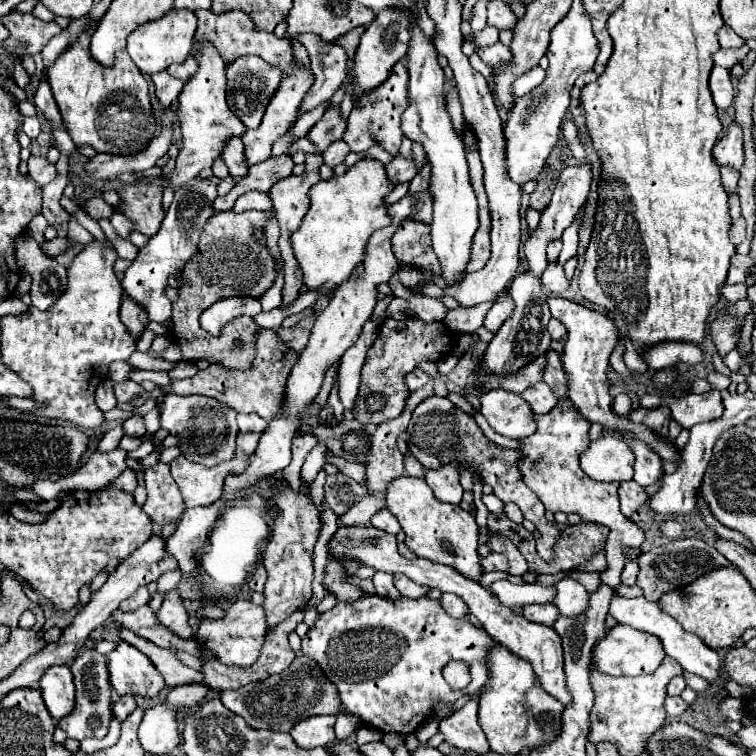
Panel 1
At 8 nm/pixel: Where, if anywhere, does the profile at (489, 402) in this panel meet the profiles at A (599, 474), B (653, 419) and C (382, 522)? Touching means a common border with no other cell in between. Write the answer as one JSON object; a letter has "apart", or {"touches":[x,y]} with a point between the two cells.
{"A":"apart","B":"apart","C":"apart"}

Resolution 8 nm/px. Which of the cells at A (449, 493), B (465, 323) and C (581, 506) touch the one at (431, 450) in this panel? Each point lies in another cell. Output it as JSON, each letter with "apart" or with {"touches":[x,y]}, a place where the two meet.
{"A":{"touches":[444,465]},"B":"apart","C":{"touches":[526,484]}}

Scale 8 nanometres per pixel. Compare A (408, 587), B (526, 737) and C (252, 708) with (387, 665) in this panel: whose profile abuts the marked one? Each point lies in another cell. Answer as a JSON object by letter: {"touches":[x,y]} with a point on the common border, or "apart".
{"A":{"touches":[413,598]},"B":{"touches":[486,664]},"C":{"touches":[324,675]}}

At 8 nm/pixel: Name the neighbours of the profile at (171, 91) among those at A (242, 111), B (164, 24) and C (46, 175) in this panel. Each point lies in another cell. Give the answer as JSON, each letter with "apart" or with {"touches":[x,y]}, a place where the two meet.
{"A":"apart","B":{"touches":[158,71]},"C":"apart"}

